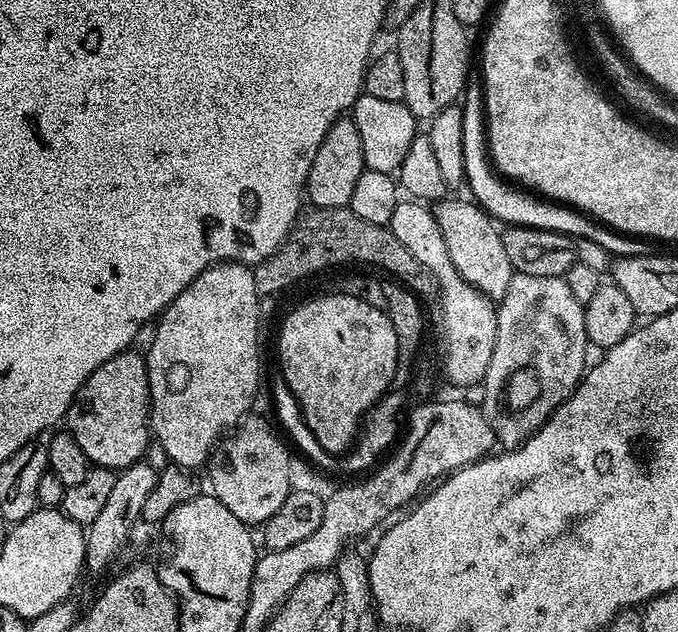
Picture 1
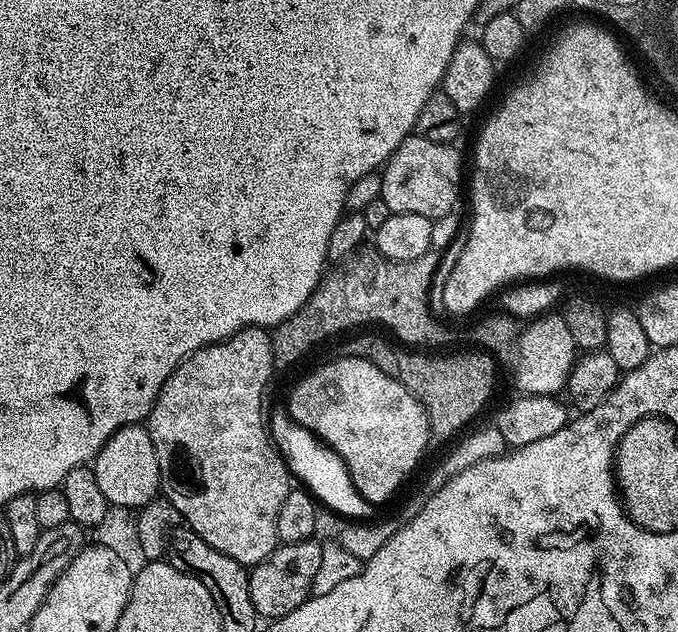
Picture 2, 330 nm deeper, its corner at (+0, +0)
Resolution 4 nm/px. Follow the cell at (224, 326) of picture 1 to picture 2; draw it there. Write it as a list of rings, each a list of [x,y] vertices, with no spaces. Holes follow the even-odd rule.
[[[244,328],[240,332],[235,332],[230,338],[219,340],[216,344],[208,344],[204,348],[198,349],[192,356],[187,356],[172,371],[170,378],[166,378],[146,421],[148,433],[154,442],[154,454],[158,454],[158,470],[160,471],[163,499],[170,501],[174,510],[178,510],[181,521],[187,527],[192,528],[194,534],[198,534],[198,538],[202,538],[202,542],[214,546],[214,550],[234,558],[234,562],[245,566],[261,564],[277,548],[278,510],[282,510],[282,502],[286,502],[286,494],[290,490],[288,465],[284,463],[280,449],[273,441],[270,424],[266,419],[266,408],[264,412],[264,391],[267,390],[268,383],[272,380],[272,372],[274,373],[271,335],[263,328]]]

